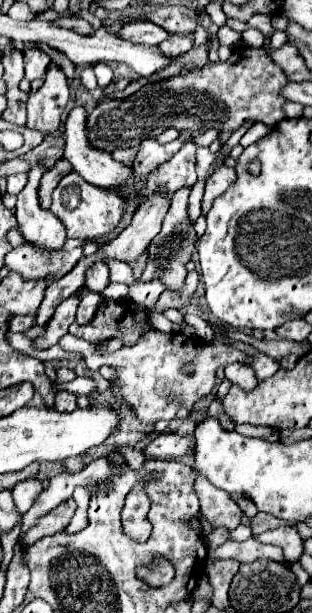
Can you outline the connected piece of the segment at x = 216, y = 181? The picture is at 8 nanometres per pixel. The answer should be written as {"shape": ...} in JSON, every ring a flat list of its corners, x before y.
{"shape":[[224,164,216,166,216,170,206,180,206,190,204,190,204,198,202,198,202,214,208,214,208,210,212,206,212,200,218,198,222,192,226,192,226,188,234,180,236,180,234,168,228,168]]}

